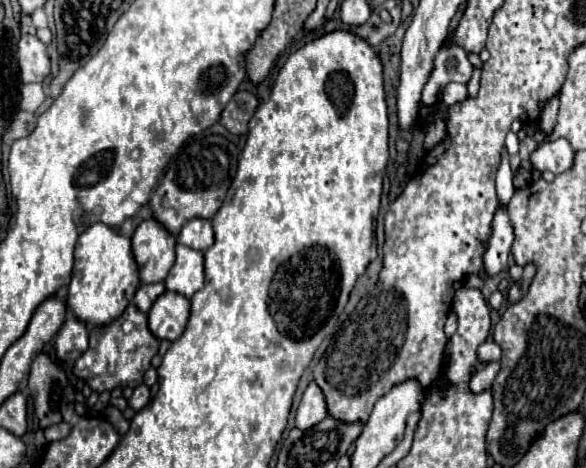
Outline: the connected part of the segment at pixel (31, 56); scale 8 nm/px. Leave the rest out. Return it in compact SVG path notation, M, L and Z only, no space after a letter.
M21 35L17 43L17 59L23 83L41 83L51 71L45 45L35 35Z

